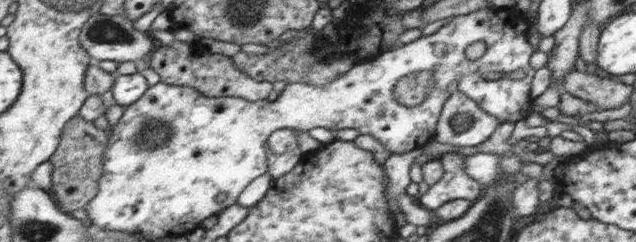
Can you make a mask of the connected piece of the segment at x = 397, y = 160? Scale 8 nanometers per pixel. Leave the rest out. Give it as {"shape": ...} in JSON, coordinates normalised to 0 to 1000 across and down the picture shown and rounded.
{"shape":[[[664,603],[631,636],[615,632],[607,657],[604,690],[612,731],[612,793],[608,793],[608,810],[615,826],[624,826],[626,810],[637,793],[637,773],[645,752],[643,690],[651,669],[651,653],[665,632],[671,636],[668,607]]]}

